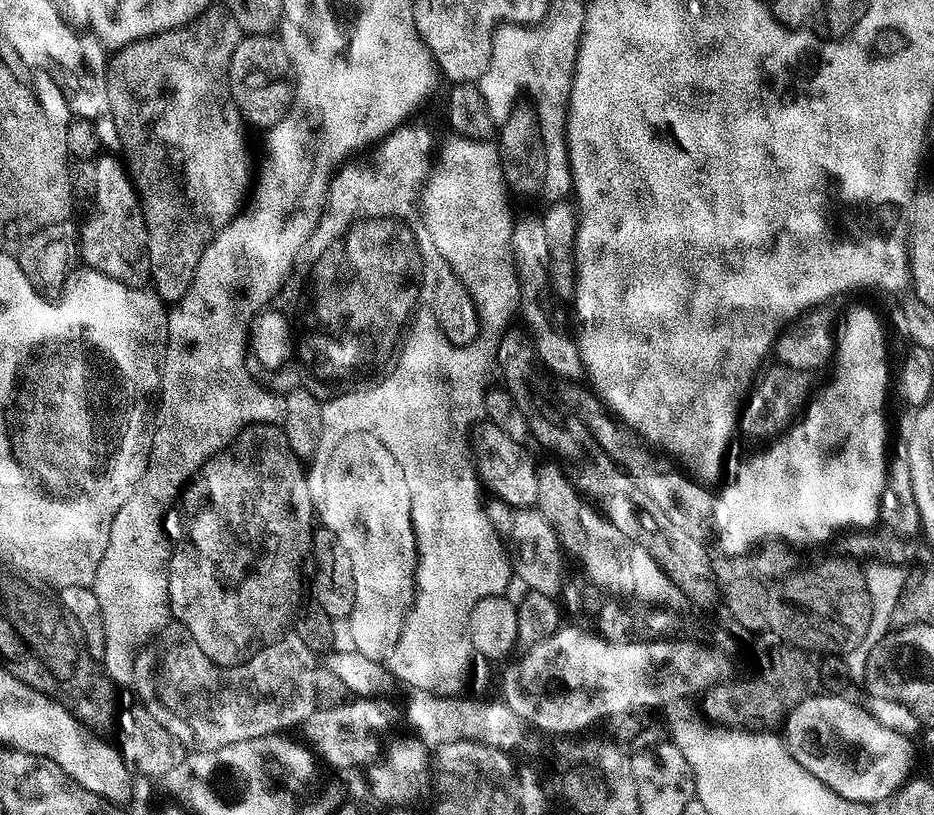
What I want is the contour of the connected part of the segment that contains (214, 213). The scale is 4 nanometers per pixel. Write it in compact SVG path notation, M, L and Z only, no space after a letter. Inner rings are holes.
M209 6L179 28L135 40L125 48L113 51L106 64L107 115L112 116L116 136L128 155L126 168L144 211L150 284L165 302L179 302L188 293L206 246L216 233L236 219L232 209L240 212L245 207L254 180L251 157L244 154L250 148L250 141L244 137L246 121L240 112L230 110L232 91L228 88L228 63L241 38L238 22L234 22L231 14L223 6Z

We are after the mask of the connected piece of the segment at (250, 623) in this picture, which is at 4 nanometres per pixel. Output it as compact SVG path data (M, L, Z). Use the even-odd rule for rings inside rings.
M275 423L250 424L233 438L229 444L224 446L220 452L215 452L210 459L198 471L190 481L184 500L184 528L188 531L188 545L171 553L168 562L168 610L171 619L179 627L188 631L190 638L198 642L198 647L202 649L202 654L210 658L218 666L223 668L233 668L238 664L245 664L254 658L266 646L270 646L281 636L285 635L284 628L293 623L298 611L300 600L300 567L304 564L304 559L309 559L313 551L312 544L312 520L314 524L314 488L308 485L308 480L304 477L302 460L290 450L290 442L286 442L286 434L283 427Z

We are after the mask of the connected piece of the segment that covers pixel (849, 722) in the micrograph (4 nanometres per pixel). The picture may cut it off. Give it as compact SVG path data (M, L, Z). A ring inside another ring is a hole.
M823 693L820 696L809 695L800 701L796 706L789 709L785 720L790 724L830 724L840 727L840 731L848 731L848 736L868 748L872 757L875 757L875 771L878 773L878 782L883 789L888 789L892 794L898 792L913 775L914 766L914 743L911 737L902 735L883 726L877 719L869 714L867 707L864 707L848 700L842 694Z

